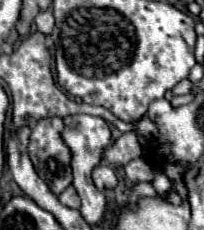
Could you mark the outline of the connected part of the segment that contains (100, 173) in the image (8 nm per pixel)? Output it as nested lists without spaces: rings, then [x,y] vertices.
[[[99,164],[99,166],[93,170],[93,184],[95,184],[99,190],[111,190],[111,188],[115,188],[115,186],[117,186],[115,170]]]

